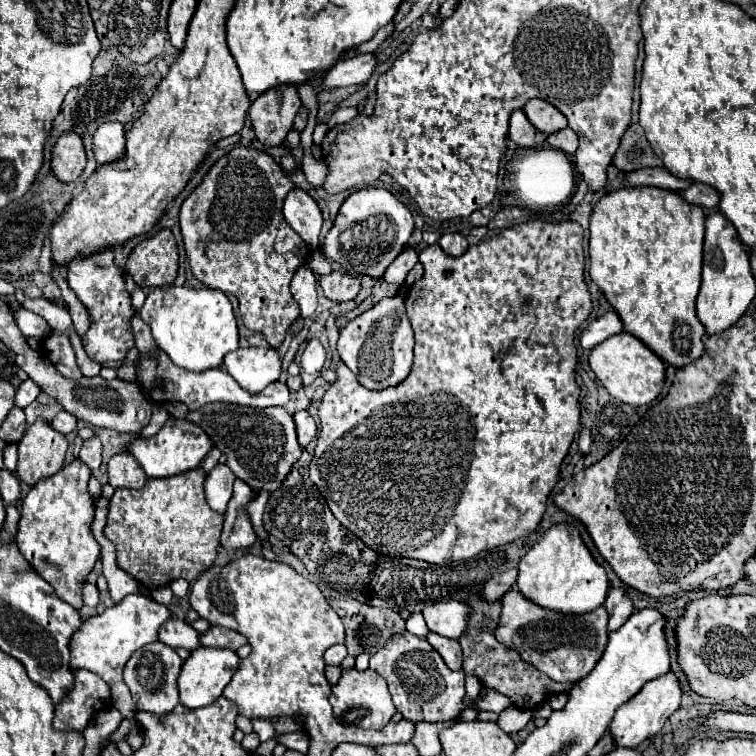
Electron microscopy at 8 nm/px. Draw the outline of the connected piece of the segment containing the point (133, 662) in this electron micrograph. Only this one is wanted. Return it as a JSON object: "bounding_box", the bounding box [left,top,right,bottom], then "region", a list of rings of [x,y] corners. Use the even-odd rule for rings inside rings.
{"bounding_box":[124,643,182,717],"region":[[[148,643],[136,651],[126,667],[124,667],[124,683],[132,691],[136,711],[146,711],[154,713],[158,717],[168,715],[176,705],[178,705],[178,689],[176,689],[176,679],[182,667],[182,659],[172,647],[166,647],[164,643]]]}

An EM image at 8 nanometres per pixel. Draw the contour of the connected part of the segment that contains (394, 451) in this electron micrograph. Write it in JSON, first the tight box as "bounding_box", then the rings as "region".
{"bounding_box":[310,219,592,565],"region":[[[540,219],[514,225],[504,229],[492,239],[472,245],[462,257],[450,257],[438,244],[426,247],[420,253],[420,263],[424,265],[424,277],[416,281],[406,295],[406,309],[414,329],[414,365],[404,383],[384,391],[370,391],[358,383],[352,371],[342,363],[338,367],[338,379],[324,393],[318,417],[322,423],[320,437],[316,441],[316,451],[310,463],[310,479],[326,499],[332,515],[352,531],[366,547],[388,557],[408,557],[420,559],[436,565],[450,561],[466,561],[480,551],[510,543],[514,539],[530,535],[544,511],[546,501],[554,485],[558,483],[560,465],[568,453],[574,433],[580,429],[580,389],[574,379],[576,347],[574,331],[586,321],[592,309],[590,293],[582,277],[584,269],[584,231],[578,223],[546,223]]]}

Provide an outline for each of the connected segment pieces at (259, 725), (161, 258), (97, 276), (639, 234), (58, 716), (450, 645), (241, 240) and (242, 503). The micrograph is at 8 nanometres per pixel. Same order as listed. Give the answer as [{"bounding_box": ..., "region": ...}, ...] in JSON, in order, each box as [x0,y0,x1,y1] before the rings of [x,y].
[{"bounding_box":[252,719,276,741],"region":[[[254,719],[252,725],[254,725],[254,731],[260,737],[260,741],[268,741],[268,739],[276,737],[276,729],[272,727],[272,723],[268,719]]]},{"bounding_box":[124,229,178,287],"region":[[[162,229],[154,237],[136,245],[124,271],[138,287],[172,285],[178,273],[178,247],[172,231]]]},{"bounding_box":[68,249,134,363],"region":[[[106,249],[92,257],[78,257],[68,265],[68,285],[76,297],[86,305],[90,315],[90,329],[82,337],[88,357],[96,363],[102,361],[122,361],[126,353],[134,347],[134,335],[130,321],[134,309],[130,303],[130,293],[126,291],[122,271],[114,265],[112,249]]]},{"bounding_box":[590,187,704,367],"region":[[[622,187],[608,193],[592,211],[590,219],[590,277],[604,293],[606,301],[620,315],[624,331],[638,337],[662,361],[686,367],[704,353],[704,325],[696,315],[696,295],[702,271],[704,211],[686,203],[678,193],[658,187]]]},{"bounding_box":[52,671,110,731],"region":[[[90,671],[74,673],[74,687],[56,705],[52,727],[66,731],[84,731],[92,715],[102,709],[102,703],[110,703],[110,687]]]},{"bounding_box":[426,633,462,671],"region":[[[428,633],[426,639],[428,639],[428,643],[442,655],[444,663],[446,663],[452,671],[460,671],[460,669],[462,669],[462,649],[460,649],[460,643],[458,643],[458,641],[444,639],[442,635],[436,635],[436,633]]]},{"bounding_box":[180,147,310,347],"region":[[[234,147],[220,157],[204,181],[188,195],[180,209],[180,229],[192,275],[210,289],[232,293],[240,303],[240,315],[248,329],[264,335],[270,347],[280,347],[288,327],[300,317],[300,307],[290,295],[290,279],[296,269],[310,257],[308,245],[284,221],[282,201],[292,189],[292,181],[268,153],[250,147]]]},{"bounding_box":[220,479,256,551],"region":[[[236,479],[232,497],[228,501],[224,529],[220,535],[220,545],[228,551],[248,549],[256,541],[256,533],[246,513],[246,505],[250,501],[252,501],[252,489],[242,479]]]}]

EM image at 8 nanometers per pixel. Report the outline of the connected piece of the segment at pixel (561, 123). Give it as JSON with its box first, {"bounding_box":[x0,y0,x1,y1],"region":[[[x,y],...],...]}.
{"bounding_box":[522,99,566,135],"region":[[[530,99],[522,111],[526,113],[526,117],[530,119],[530,123],[540,129],[542,133],[550,135],[554,131],[560,131],[566,127],[566,117],[556,109],[552,107],[550,103],[542,101],[542,99]]]}

